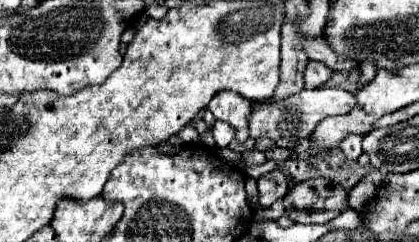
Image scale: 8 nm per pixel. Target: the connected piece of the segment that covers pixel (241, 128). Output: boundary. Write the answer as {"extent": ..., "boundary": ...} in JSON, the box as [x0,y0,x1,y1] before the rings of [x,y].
{"extent":[208,90,252,142],"boundary":[[[222,90],[212,98],[208,108],[216,120],[224,120],[236,128],[238,142],[244,142],[248,138],[248,114],[252,108],[252,102],[248,98],[242,98],[232,90]]]}

